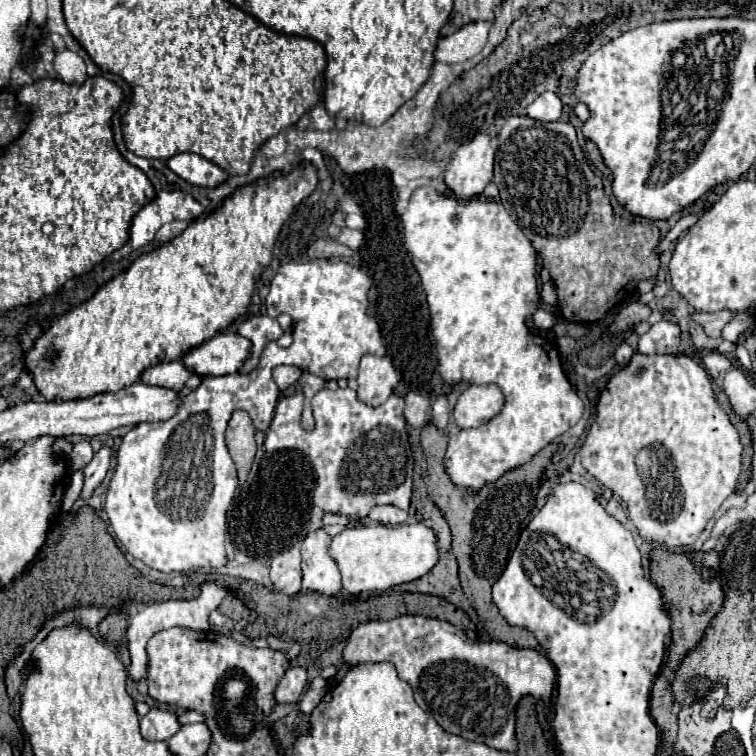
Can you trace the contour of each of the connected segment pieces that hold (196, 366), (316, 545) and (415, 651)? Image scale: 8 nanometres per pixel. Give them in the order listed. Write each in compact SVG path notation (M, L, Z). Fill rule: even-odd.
M217 333L213 339L205 341L203 345L191 349L181 361L185 363L185 367L197 375L229 375L229 373L237 373L241 369L241 363L245 363L245 359L249 359L249 339L241 339L241 335L237 333Z
M323 529L303 541L303 591L319 591L323 595L337 595L341 591L339 567L327 553L329 541L331 537Z
M421 615L359 625L351 633L343 657L349 667L375 661L393 663L399 679L411 685L417 705L447 733L507 753L517 751L515 707L519 699L525 695L547 699L553 695L557 681L551 661L535 649L517 649L497 641L471 643L459 627Z

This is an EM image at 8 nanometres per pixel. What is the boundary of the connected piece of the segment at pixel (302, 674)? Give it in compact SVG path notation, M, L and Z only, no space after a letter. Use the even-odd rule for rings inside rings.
M291 667L283 675L283 679L275 691L277 703L297 703L301 693L305 691L305 685L307 685L307 669L305 667Z

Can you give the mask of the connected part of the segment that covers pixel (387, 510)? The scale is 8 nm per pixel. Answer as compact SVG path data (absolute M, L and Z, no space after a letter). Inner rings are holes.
M383 505L383 507L373 507L373 511L369 513L369 517L377 523L383 523L383 525L403 525L407 521L407 511L399 509L399 507L393 507L393 505Z

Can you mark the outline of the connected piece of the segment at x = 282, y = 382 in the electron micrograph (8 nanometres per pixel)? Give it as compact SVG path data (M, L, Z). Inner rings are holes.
M279 365L273 369L273 381L277 383L279 389L287 389L301 377L301 369L293 365Z

